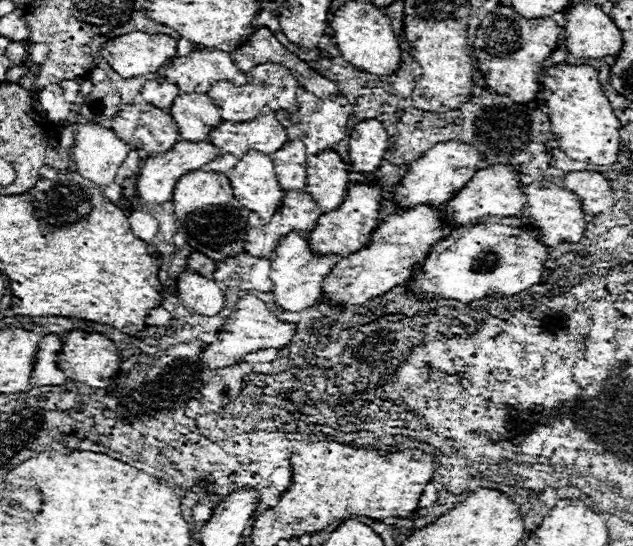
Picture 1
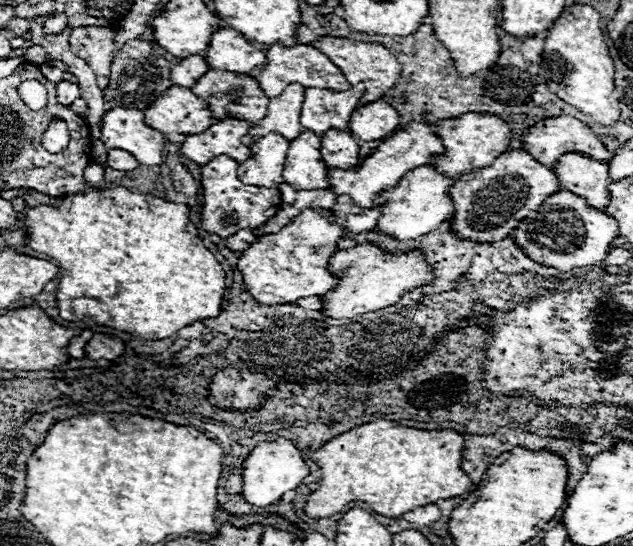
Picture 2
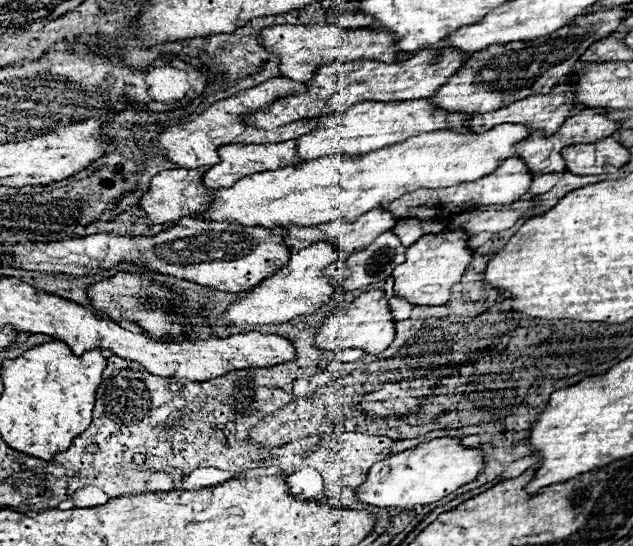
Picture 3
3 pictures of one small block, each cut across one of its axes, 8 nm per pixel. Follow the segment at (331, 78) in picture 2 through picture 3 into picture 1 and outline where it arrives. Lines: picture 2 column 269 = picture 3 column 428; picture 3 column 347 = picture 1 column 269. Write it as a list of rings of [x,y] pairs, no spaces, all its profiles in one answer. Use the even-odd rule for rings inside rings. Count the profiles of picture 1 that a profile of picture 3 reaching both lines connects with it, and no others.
[[[264,62],[254,66],[248,72],[248,84],[232,84],[229,81],[218,81],[212,84],[208,90],[208,96],[214,98],[216,106],[220,108],[220,116],[224,120],[232,120],[232,122],[244,122],[244,120],[252,120],[258,116],[258,112],[262,108],[272,108],[272,110],[288,110],[294,112],[298,102],[296,102],[296,88],[300,86],[300,82],[294,78],[294,74],[284,68],[278,62]]]

